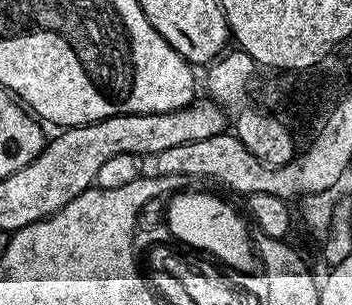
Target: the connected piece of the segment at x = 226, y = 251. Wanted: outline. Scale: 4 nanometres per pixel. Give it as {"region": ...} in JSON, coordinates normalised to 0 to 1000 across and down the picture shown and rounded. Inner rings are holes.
{"region":[[[511,623],[474,669],[474,748],[528,810],[557,810],[580,836],[659,875],[665,889],[710,892],[727,872],[730,823],[690,718],[634,652],[588,626]]]}

